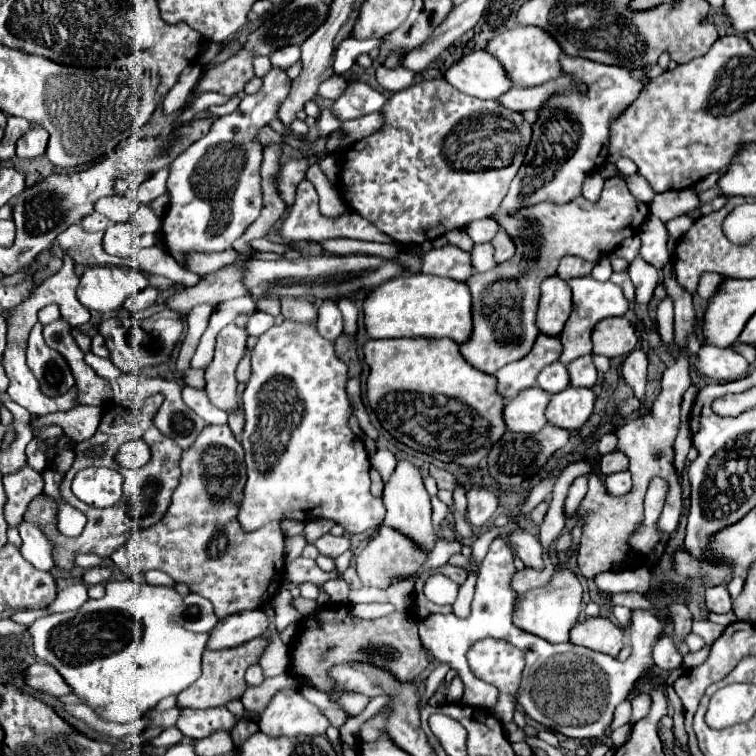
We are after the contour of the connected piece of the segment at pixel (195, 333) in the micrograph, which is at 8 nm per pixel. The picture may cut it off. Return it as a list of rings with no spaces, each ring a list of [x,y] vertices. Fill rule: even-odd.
[[[199,305],[195,307],[189,315],[187,315],[187,331],[183,335],[183,341],[181,341],[181,351],[179,351],[179,359],[177,359],[177,375],[183,379],[185,371],[189,369],[189,363],[191,363],[191,357],[195,355],[195,349],[199,345],[199,339],[201,335],[205,333],[207,329],[207,323],[209,323],[209,317],[213,313],[213,307],[211,305]]]

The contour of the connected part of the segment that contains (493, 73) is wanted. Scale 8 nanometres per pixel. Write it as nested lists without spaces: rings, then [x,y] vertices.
[[[483,51],[463,55],[445,71],[443,77],[455,89],[479,99],[497,99],[511,89],[499,61]]]

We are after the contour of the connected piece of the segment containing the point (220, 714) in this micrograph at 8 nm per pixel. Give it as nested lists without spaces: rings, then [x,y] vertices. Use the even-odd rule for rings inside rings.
[[[223,707],[223,709],[185,709],[177,721],[177,729],[197,741],[209,737],[213,731],[227,731],[231,733],[237,719]]]

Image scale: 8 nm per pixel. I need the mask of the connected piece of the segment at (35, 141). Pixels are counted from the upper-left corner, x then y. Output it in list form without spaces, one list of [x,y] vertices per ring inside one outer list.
[[[33,125],[33,129],[17,141],[17,157],[21,159],[41,157],[47,149],[47,141],[49,141],[47,131],[39,129],[39,125]]]

